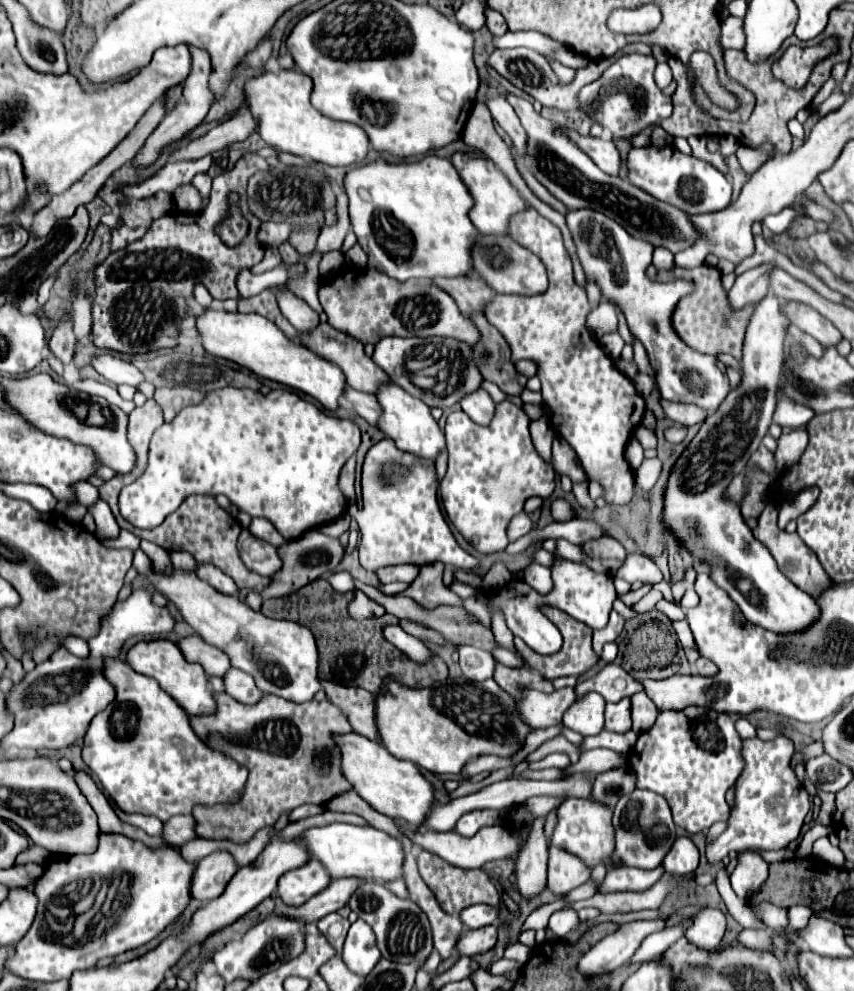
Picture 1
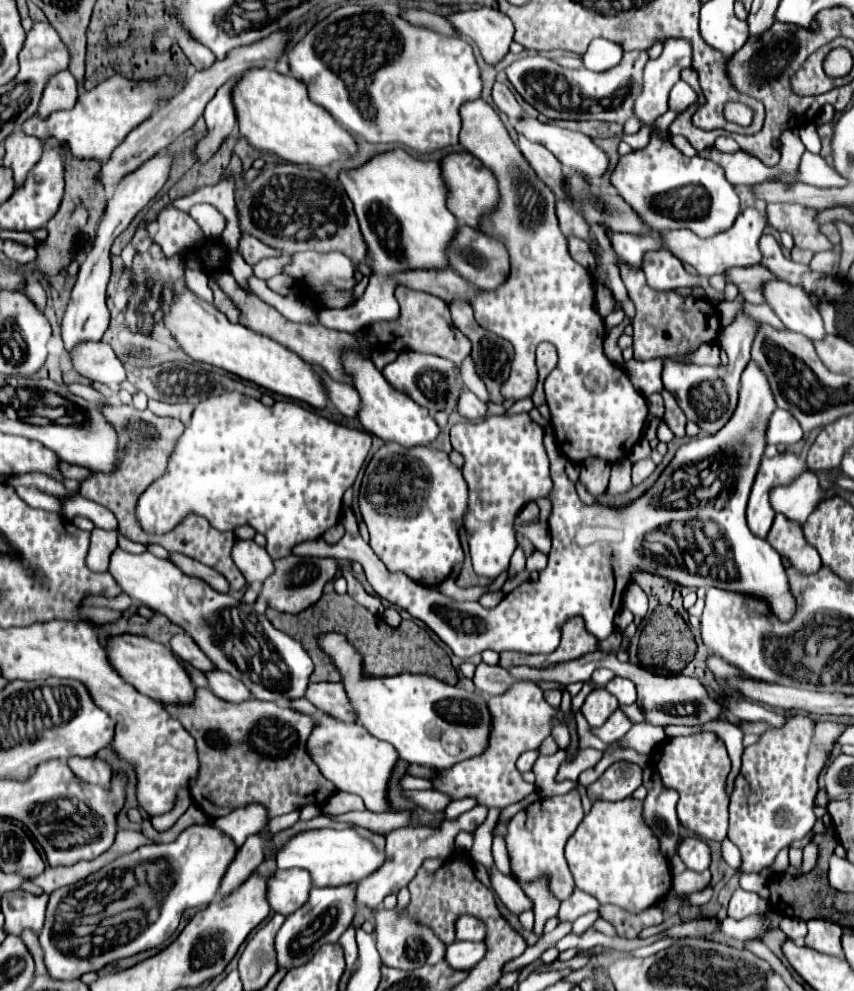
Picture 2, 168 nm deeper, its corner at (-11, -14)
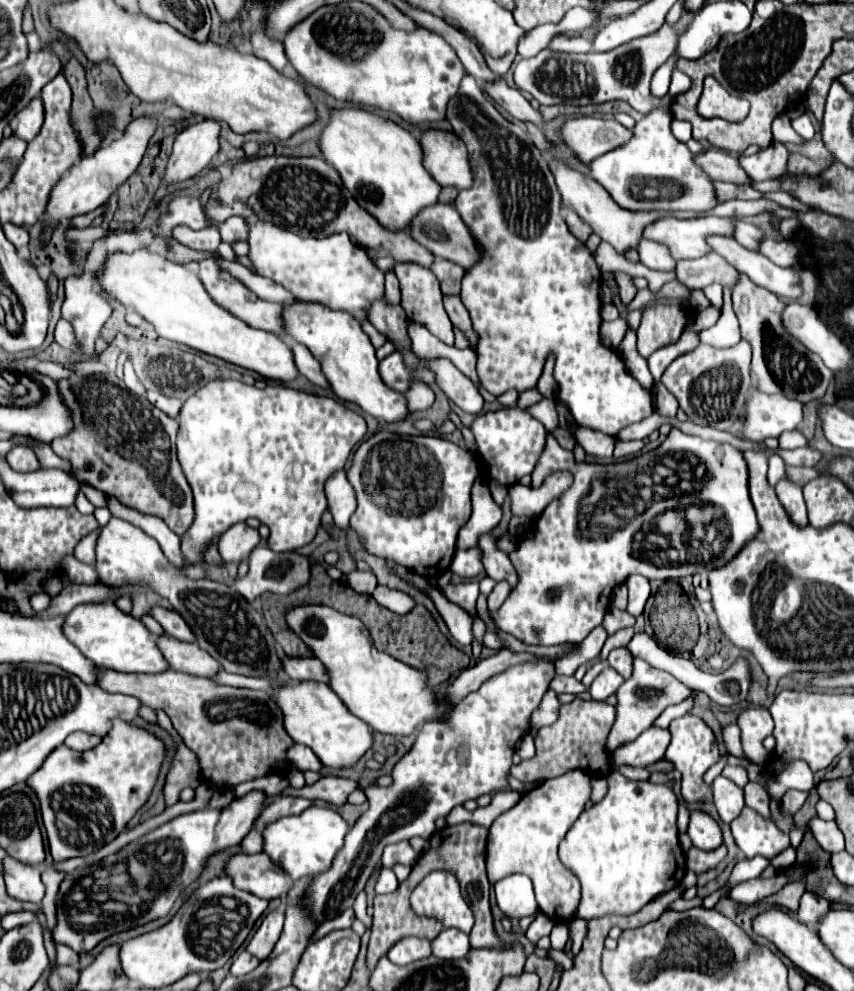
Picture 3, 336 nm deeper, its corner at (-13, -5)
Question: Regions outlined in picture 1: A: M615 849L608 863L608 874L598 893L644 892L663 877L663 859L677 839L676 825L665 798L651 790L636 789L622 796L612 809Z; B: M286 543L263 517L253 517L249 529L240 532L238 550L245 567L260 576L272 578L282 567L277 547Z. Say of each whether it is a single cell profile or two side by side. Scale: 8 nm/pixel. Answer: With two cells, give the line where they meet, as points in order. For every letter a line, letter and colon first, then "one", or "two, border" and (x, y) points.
A: two, border (661, 866), (658, 865), (652, 869), (619, 866), (609, 870)
B: two, border (248, 530), (262, 539), (276, 547)

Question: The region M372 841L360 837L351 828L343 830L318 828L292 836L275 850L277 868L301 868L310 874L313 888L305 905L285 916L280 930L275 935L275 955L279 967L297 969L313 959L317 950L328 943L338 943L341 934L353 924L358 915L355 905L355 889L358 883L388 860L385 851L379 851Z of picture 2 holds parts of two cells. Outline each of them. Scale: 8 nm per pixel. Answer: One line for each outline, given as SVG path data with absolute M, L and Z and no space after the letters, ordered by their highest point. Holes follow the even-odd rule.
M332 827L306 830L292 836L286 844L276 849L275 860L280 870L301 868L309 872L313 887L351 885L381 869L388 860L385 851L379 851L372 843L360 837L352 827L343 830Z
M357 882L351 885L335 887L313 887L305 905L285 916L280 930L275 935L275 955L279 967L297 969L313 959L317 950L328 943L338 943L341 934L353 924L358 915L355 905L355 889Z

